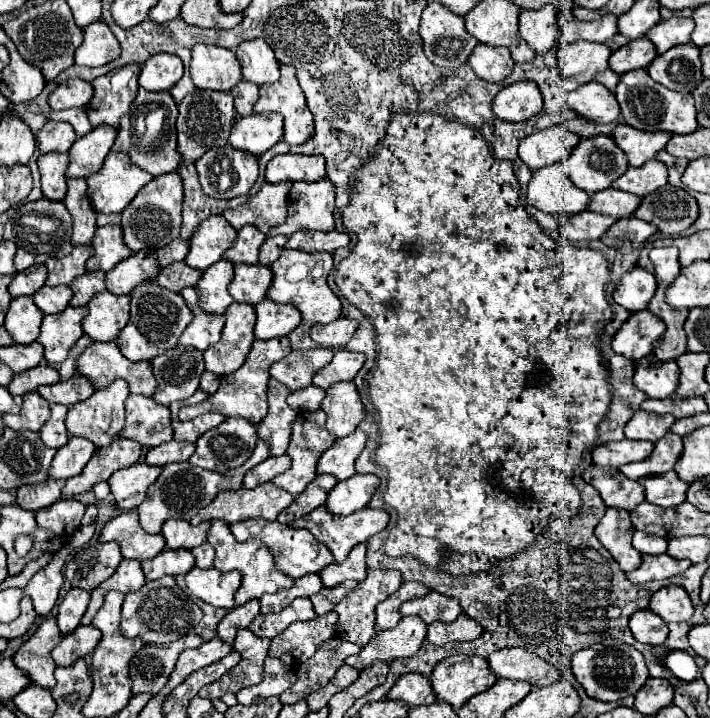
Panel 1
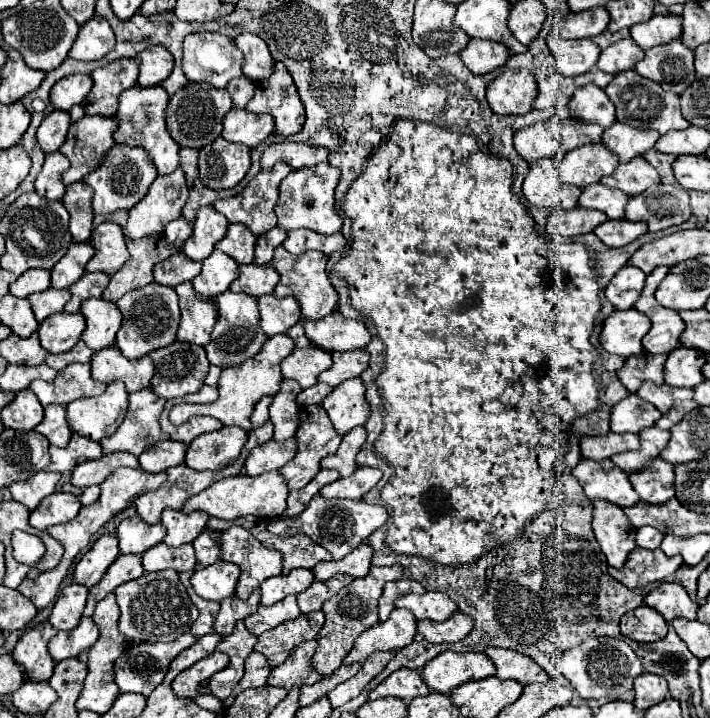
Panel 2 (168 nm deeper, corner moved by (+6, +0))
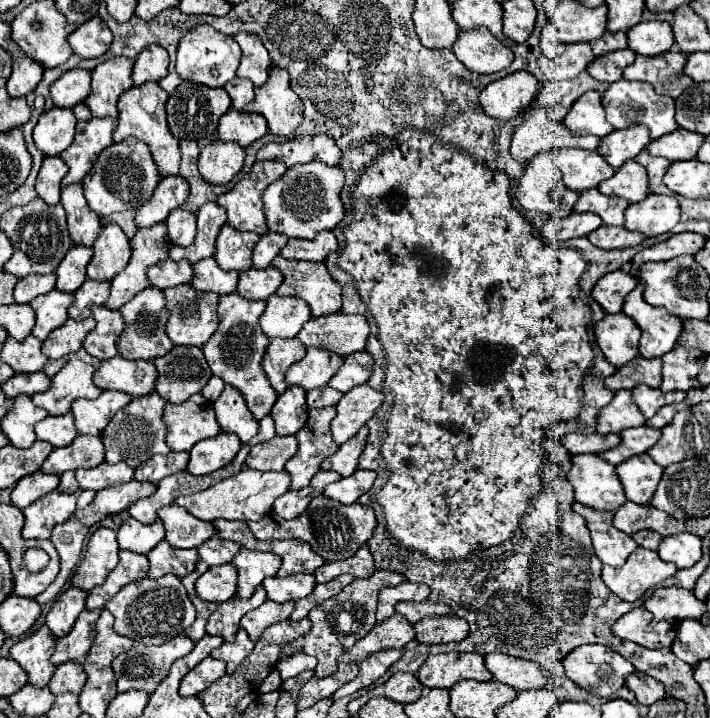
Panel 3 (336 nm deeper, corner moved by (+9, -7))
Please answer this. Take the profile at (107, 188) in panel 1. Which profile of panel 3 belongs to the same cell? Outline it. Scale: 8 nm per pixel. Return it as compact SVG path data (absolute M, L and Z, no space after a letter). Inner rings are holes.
M129 138L121 144L113 144L105 148L99 154L91 172L83 178L83 188L85 188L85 198L91 210L99 216L109 216L113 212L137 210L139 206L143 206L151 198L157 182L159 182L157 166L145 142Z

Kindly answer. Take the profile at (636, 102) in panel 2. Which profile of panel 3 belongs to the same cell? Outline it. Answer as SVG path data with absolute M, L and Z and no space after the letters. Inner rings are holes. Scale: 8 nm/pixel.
M617 80L611 84L603 94L603 108L607 114L607 122L613 124L617 130L625 130L635 124L645 124L651 130L651 140L661 138L663 134L675 132L679 126L675 122L675 100L663 98L655 94L653 86L647 82L631 82L631 80Z

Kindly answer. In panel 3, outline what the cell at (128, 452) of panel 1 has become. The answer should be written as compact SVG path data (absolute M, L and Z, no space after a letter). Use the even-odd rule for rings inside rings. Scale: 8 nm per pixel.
M119 462L119 464L99 464L95 468L89 470L77 470L75 478L79 482L81 490L103 490L111 484L123 484L133 480L135 470L131 466L127 466L127 462Z

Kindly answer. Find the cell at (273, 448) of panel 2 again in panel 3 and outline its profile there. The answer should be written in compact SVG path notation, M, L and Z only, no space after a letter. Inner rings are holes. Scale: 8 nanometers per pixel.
M275 436L269 442L257 444L251 448L245 466L255 468L255 470L283 470L285 462L297 452L297 438L283 438Z

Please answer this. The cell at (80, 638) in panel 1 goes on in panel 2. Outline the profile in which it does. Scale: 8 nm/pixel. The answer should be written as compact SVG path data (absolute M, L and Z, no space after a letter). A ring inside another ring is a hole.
M82 617L80 625L76 629L58 631L58 635L50 639L48 651L56 661L62 661L66 657L78 657L98 639L98 635L100 635L100 631L98 631L96 623L90 617Z

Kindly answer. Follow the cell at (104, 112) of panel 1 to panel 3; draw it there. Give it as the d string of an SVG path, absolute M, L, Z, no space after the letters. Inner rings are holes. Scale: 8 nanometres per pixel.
M111 58L91 72L91 94L85 100L91 116L117 118L117 100L133 86L131 70L133 60Z

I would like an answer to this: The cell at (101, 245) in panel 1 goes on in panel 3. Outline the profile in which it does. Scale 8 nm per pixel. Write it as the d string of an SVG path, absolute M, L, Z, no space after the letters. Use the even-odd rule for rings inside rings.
M107 224L93 244L93 258L87 266L91 280L113 280L129 262L129 238L117 224Z

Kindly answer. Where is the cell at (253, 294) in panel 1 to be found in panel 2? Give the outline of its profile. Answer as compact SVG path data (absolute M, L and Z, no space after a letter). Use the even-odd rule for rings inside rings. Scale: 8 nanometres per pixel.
M256 263L240 265L238 277L232 281L230 291L262 297L272 293L278 281L280 281L280 273L272 265L256 265Z

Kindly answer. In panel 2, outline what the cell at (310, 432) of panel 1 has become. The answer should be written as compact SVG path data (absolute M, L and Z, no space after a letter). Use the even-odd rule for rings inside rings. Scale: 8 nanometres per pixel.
M310 405L310 407L300 409L300 427L298 427L296 437L298 437L296 457L280 469L280 473L288 481L288 489L302 489L304 485L308 485L316 477L316 473L320 471L320 461L324 457L332 455L338 449L340 439L342 439L336 433L336 429L332 427L332 421L328 419L328 413L320 405Z

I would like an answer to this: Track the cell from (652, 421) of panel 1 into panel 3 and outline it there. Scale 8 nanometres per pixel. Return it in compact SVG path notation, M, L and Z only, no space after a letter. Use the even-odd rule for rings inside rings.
M621 390L615 398L599 412L597 432L599 434L619 434L633 426L643 426L645 418L633 402L631 390Z

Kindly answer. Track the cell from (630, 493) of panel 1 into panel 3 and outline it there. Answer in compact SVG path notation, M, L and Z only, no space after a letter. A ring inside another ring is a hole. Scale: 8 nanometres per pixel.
M593 454L573 456L573 466L567 474L575 490L575 500L605 512L615 512L627 502L625 488L619 482L615 466Z

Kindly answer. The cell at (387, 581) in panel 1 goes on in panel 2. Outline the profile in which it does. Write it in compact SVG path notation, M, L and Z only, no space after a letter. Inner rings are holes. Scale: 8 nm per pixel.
M392 565L392 567L372 567L370 573L362 579L354 579L350 585L342 587L334 597L330 597L324 605L322 611L326 615L326 623L320 629L320 633L316 635L316 653L314 653L314 667L320 675L330 675L334 673L340 665L344 655L348 655L348 651L352 649L356 637L360 633L364 633L366 629L370 629L374 623L378 623L378 597L382 595L382 589L388 581L398 581L402 579L402 567Z

